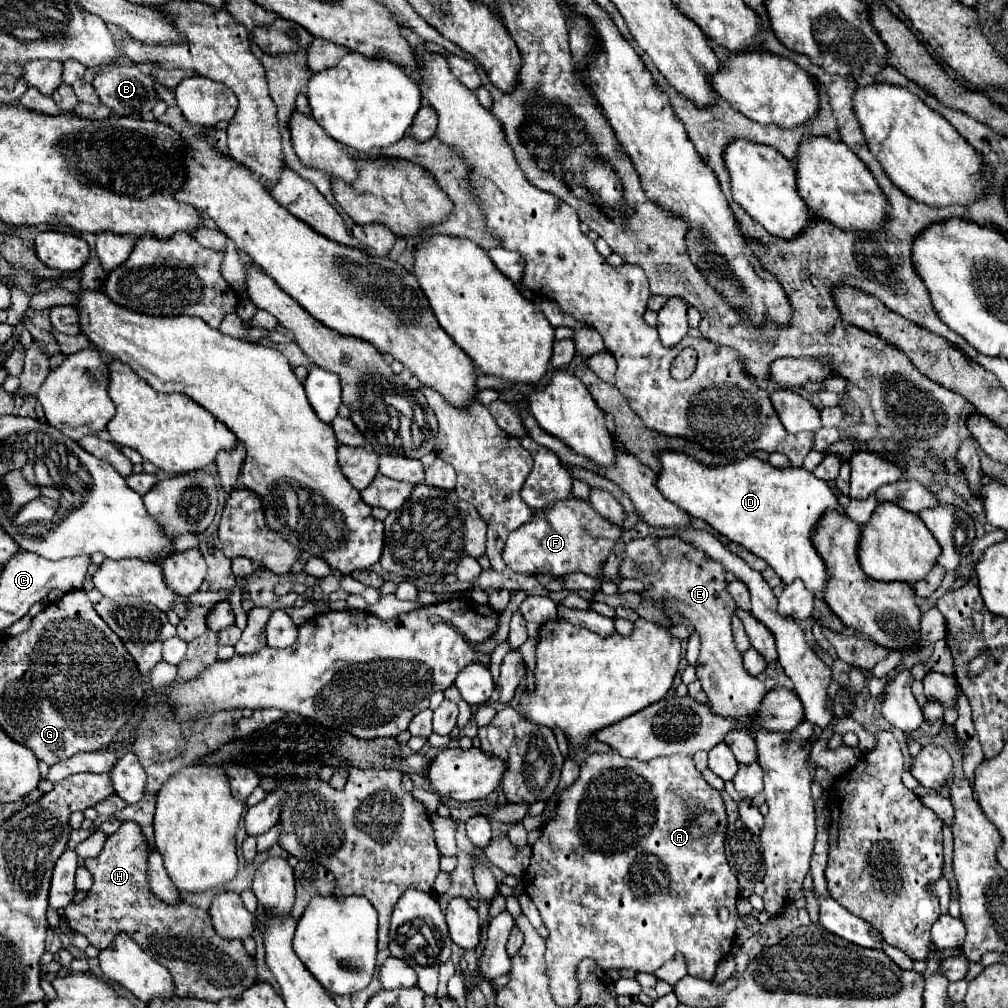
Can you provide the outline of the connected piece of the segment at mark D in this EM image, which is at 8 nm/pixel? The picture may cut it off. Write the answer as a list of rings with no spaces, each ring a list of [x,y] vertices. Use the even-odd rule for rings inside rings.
[[[662,450],[658,458],[662,470],[656,476],[656,488],[664,498],[766,560],[784,584],[792,584],[800,578],[808,590],[816,594],[824,590],[828,574],[812,546],[810,534],[826,510],[842,510],[824,480],[814,478],[812,472],[804,468],[774,468],[754,456],[726,466],[706,466],[676,450]]]

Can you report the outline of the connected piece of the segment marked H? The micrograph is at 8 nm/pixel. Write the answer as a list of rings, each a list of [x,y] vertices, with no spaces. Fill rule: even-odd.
[[[122,822],[118,832],[106,838],[106,844],[98,858],[88,858],[86,868],[94,878],[92,888],[88,890],[86,898],[82,902],[70,902],[66,906],[66,918],[72,930],[84,934],[92,946],[98,950],[108,948],[110,940],[116,938],[116,934],[130,934],[140,942],[140,946],[156,958],[162,966],[168,968],[168,972],[174,978],[174,994],[180,998],[200,998],[208,1002],[216,1002],[222,998],[238,998],[248,986],[256,982],[256,964],[254,958],[244,950],[244,944],[240,940],[226,940],[220,934],[216,934],[210,914],[180,900],[178,904],[166,904],[154,896],[154,892],[148,886],[148,856],[150,846],[146,836],[142,834],[140,826],[136,822]]]

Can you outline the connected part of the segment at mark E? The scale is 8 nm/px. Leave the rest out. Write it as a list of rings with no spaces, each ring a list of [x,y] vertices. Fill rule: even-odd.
[[[640,538],[626,546],[624,562],[620,564],[622,578],[638,578],[644,582],[652,600],[672,606],[684,618],[690,620],[700,634],[700,656],[696,662],[696,676],[702,682],[702,690],[708,698],[712,714],[732,718],[740,726],[752,722],[766,696],[766,684],[750,676],[742,666],[742,654],[736,650],[730,616],[734,614],[734,600],[726,590],[726,570],[720,562],[708,558],[700,548],[684,542],[682,538]]]

